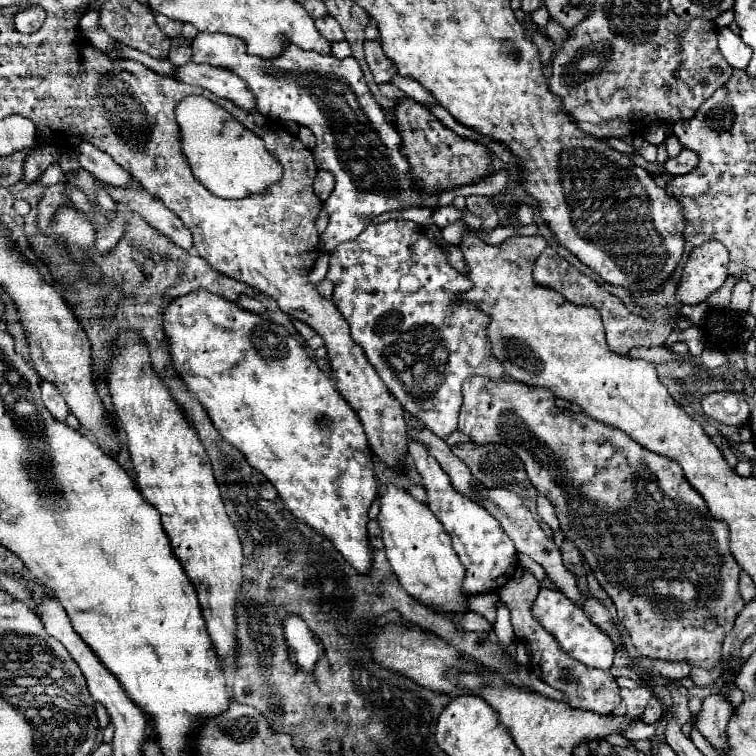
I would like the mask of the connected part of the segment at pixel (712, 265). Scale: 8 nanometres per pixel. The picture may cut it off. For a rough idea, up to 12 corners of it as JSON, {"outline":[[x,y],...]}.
{"outline":[[719,241],[695,247],[677,299],[703,303],[727,279],[729,253]]}

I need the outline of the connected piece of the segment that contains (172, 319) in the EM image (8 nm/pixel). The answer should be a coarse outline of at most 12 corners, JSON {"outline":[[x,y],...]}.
{"outline":[[173,299],[175,369],[293,517],[371,569],[363,425],[285,327]]}

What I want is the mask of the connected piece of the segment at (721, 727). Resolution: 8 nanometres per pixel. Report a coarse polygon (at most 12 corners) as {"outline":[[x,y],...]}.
{"outline":[[723,695],[703,699],[695,719],[701,735],[723,755],[733,707]]}

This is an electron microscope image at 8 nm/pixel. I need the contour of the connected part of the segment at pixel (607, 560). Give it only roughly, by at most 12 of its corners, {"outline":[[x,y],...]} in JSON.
{"outline":[[463,383],[641,657],[713,667],[743,609],[675,461],[547,389]]}

